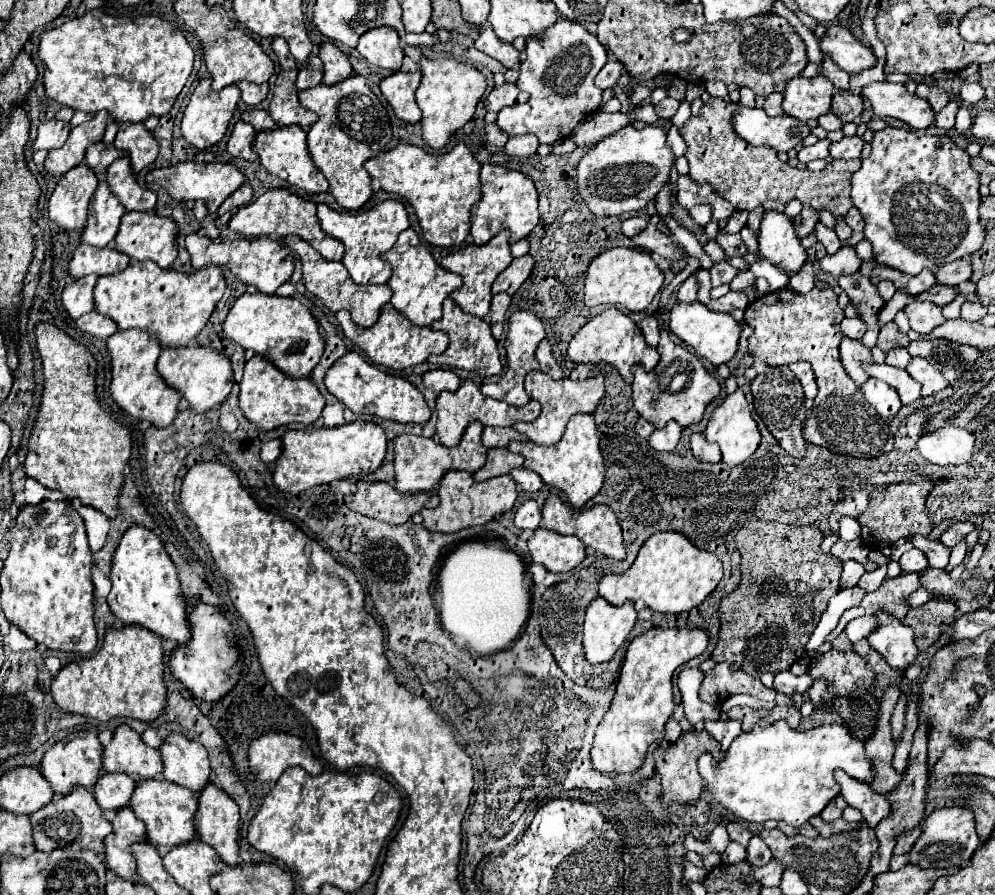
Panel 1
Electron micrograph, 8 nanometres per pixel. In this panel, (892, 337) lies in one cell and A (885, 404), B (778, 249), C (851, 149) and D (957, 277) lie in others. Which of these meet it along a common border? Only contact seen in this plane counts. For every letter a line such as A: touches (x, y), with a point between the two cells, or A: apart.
A: apart
B: apart
C: apart
D: apart

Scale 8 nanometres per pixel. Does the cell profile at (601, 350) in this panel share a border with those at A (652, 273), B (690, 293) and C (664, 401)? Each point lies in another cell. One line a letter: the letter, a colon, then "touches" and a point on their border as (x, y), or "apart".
A: touches (615, 306)
B: apart
C: touches (643, 367)

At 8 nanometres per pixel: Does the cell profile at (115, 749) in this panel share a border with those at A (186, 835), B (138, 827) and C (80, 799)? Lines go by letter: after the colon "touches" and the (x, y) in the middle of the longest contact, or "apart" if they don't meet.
A: touches (149, 778)
B: apart
C: apart

